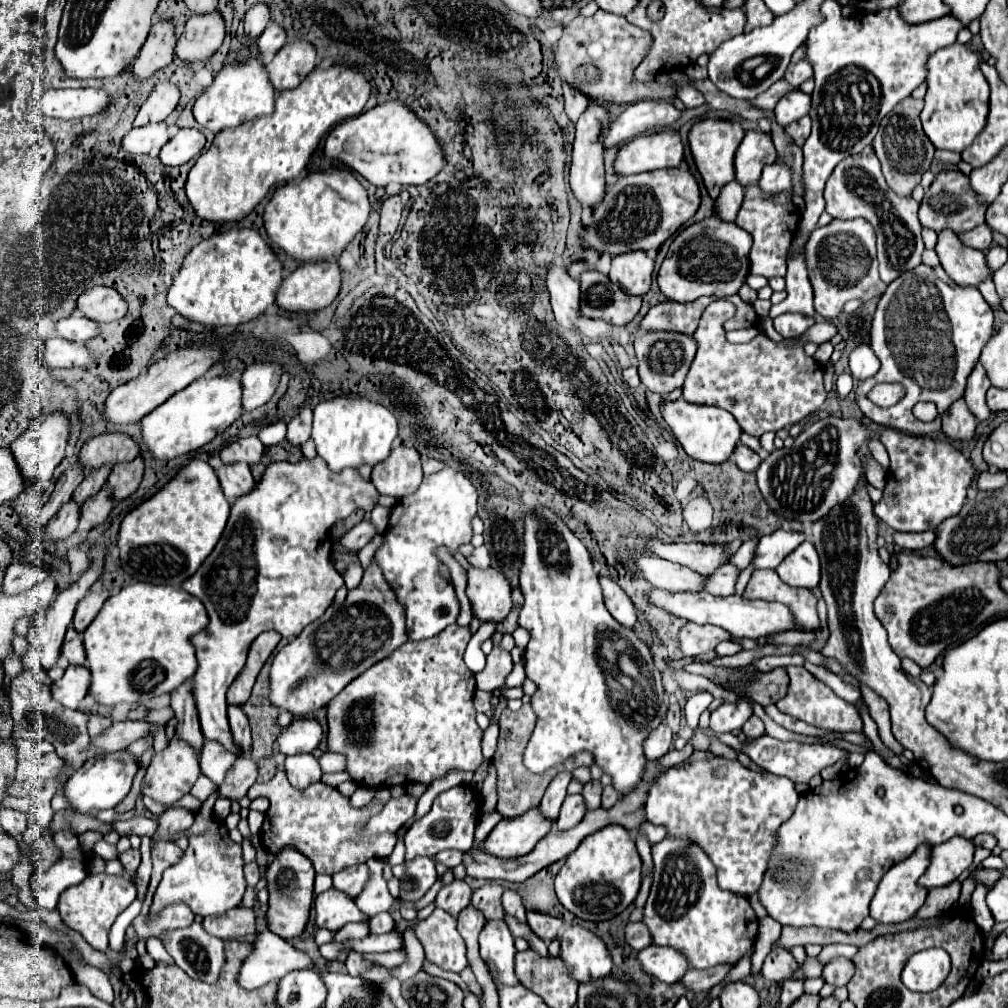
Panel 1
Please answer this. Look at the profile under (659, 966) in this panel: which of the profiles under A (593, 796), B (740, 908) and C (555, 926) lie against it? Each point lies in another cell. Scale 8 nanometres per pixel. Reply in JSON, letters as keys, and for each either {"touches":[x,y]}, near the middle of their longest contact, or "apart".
{"A":"apart","B":{"touches":[676,951]},"C":"apart"}

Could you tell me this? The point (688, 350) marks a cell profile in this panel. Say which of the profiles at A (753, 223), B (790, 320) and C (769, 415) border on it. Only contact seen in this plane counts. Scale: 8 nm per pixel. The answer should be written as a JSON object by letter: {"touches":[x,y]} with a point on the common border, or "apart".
{"A":"apart","B":"apart","C":{"touches":[692,360]}}

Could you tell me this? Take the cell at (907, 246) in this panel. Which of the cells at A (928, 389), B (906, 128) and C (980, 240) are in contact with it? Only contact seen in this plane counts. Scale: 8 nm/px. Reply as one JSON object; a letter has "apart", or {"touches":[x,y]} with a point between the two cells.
{"A":{"touches":[902,274]},"B":{"touches":[884,176]},"C":"apart"}

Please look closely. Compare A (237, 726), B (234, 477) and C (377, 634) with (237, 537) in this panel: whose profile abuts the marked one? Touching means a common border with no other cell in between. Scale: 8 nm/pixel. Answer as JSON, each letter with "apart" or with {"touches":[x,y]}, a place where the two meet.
{"A":{"touches":[230,731]},"B":{"touches":[244,494]},"C":{"touches":[311,623]}}

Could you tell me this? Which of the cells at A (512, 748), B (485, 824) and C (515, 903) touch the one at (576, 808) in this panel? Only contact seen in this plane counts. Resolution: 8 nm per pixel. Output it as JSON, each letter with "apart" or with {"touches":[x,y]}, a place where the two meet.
{"A":"apart","B":"apart","C":"apart"}

